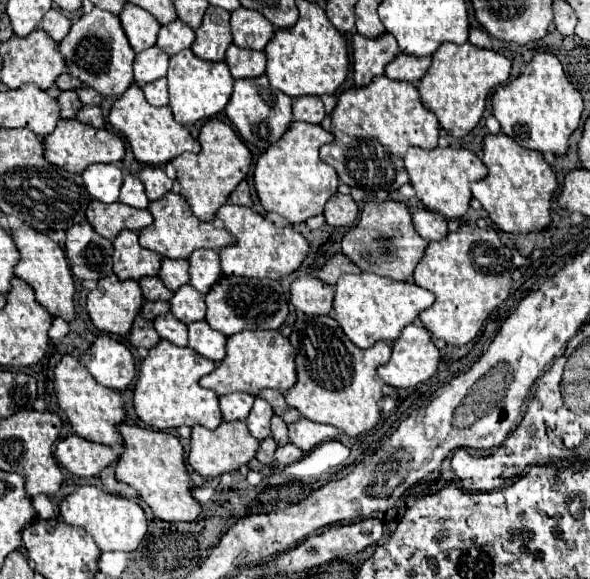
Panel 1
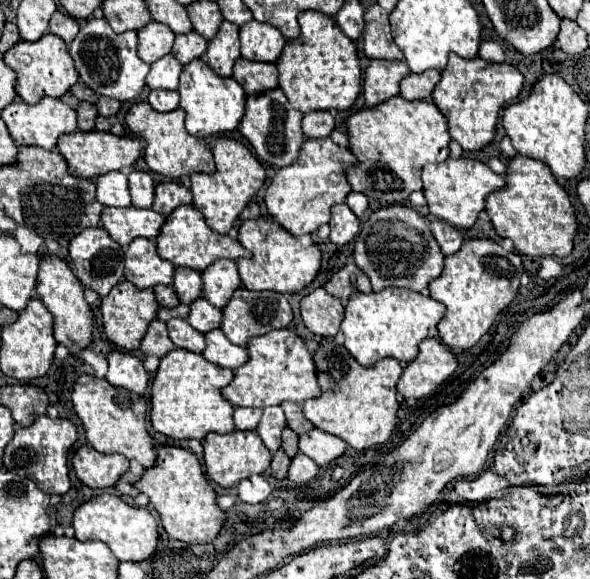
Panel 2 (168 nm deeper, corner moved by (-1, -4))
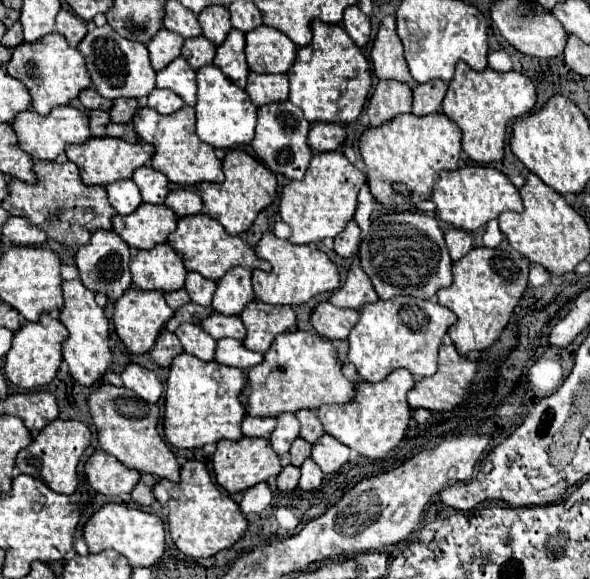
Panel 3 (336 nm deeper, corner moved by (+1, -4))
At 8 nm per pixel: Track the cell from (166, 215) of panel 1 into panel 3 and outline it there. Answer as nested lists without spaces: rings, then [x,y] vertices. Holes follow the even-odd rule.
[[[193,215],[193,217],[181,217],[177,221],[177,229],[169,235],[169,245],[185,257],[185,267],[189,271],[197,271],[207,279],[219,281],[229,269],[233,267],[251,267],[251,269],[261,269],[269,271],[271,265],[255,255],[255,251],[241,239],[229,235],[219,221],[215,221],[209,215]]]

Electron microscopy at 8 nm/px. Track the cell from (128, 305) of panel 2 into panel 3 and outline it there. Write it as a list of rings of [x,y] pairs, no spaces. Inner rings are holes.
[[[131,287],[123,293],[123,297],[115,303],[115,313],[113,313],[113,323],[115,331],[125,343],[125,347],[131,353],[147,353],[155,345],[159,333],[165,329],[165,323],[173,317],[175,309],[171,309],[165,303],[165,297],[161,291],[141,291],[137,287]]]

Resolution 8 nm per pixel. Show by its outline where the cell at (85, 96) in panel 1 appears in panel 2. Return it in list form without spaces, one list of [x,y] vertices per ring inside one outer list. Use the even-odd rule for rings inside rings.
[[[97,97],[97,103],[95,103],[99,115],[103,117],[111,117],[115,115],[119,109],[121,109],[121,103],[117,99],[107,99],[107,97]]]

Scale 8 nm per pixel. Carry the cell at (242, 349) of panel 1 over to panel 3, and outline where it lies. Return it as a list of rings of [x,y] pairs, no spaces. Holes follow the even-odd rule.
[[[287,331],[281,333],[265,353],[261,365],[255,365],[247,371],[249,385],[243,391],[243,405],[247,407],[247,415],[251,417],[277,417],[281,413],[295,413],[299,409],[319,409],[321,405],[345,405],[355,399],[355,383],[347,381],[341,371],[341,361],[337,357],[337,349],[329,339],[319,337],[313,331]]]

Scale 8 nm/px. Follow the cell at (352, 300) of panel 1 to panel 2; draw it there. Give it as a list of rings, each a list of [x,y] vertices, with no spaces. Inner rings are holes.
[[[383,289],[371,293],[351,293],[341,331],[345,335],[345,347],[361,365],[373,365],[383,357],[395,357],[409,363],[417,355],[417,345],[427,337],[429,327],[435,327],[443,317],[445,307],[431,299],[427,293],[409,289]]]

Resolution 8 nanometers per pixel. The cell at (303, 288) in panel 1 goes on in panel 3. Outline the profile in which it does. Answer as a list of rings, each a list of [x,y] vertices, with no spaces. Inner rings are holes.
[[[323,301],[311,313],[311,325],[321,337],[327,337],[331,341],[347,339],[353,323],[357,323],[357,317],[359,311],[355,309],[339,309],[329,301]]]

